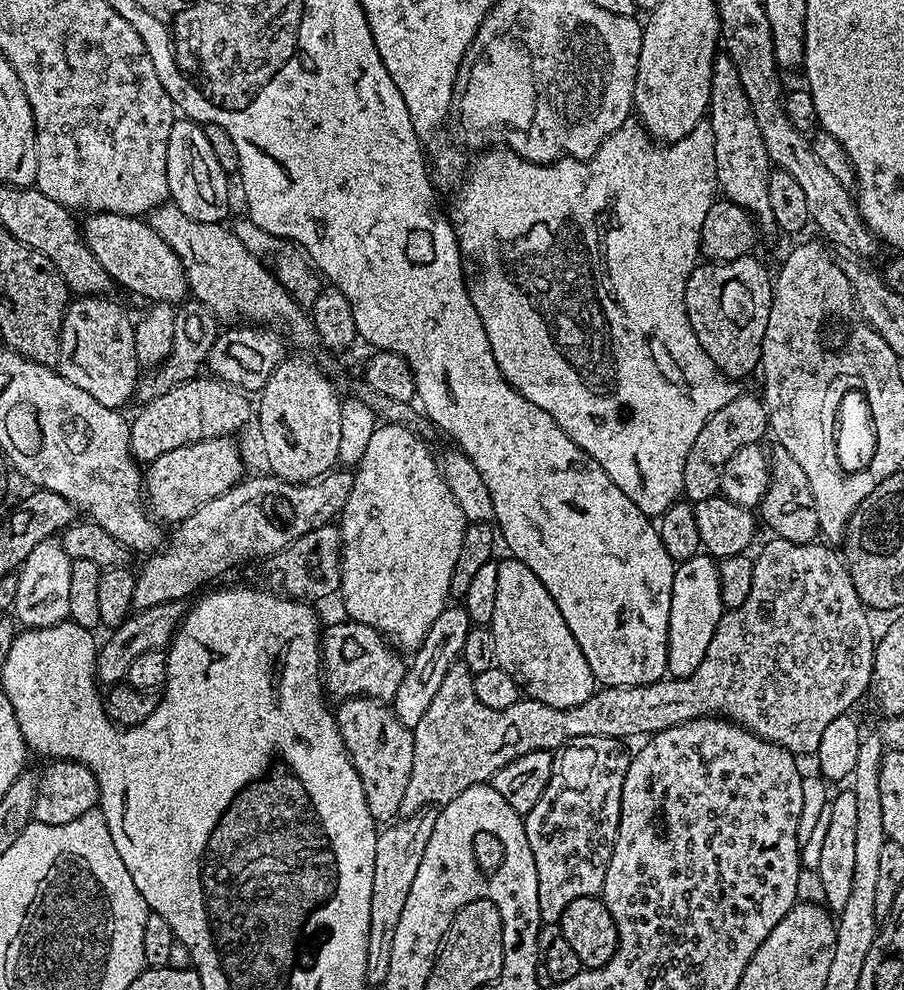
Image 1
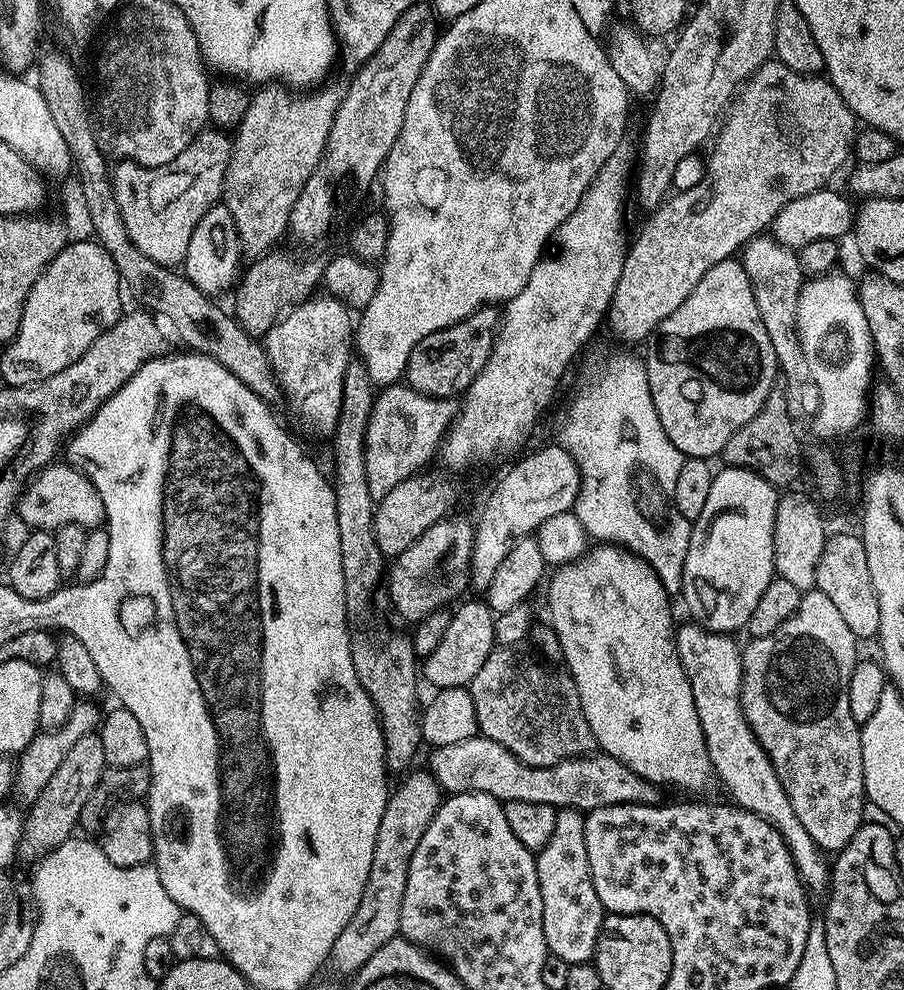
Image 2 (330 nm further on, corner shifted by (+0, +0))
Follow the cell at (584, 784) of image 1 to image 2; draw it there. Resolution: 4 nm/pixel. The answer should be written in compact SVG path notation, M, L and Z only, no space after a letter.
M575 807L559 809L550 840L546 842L544 848L535 853L540 905L542 906L542 930L546 938L546 946L551 955L562 958L568 964L587 964L595 957L598 934L606 915L604 906L599 901L598 893L594 888L590 860L587 858L585 817L585 813Z

